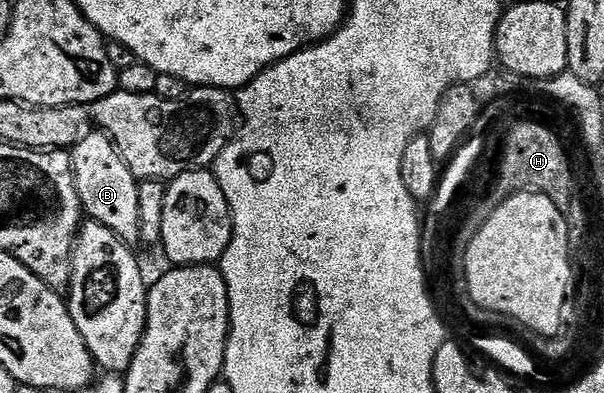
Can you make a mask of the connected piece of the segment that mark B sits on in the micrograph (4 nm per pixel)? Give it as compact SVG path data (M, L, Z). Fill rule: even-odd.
M89 132L70 151L71 167L75 173L75 187L84 215L90 221L105 224L121 241L128 244L139 242L141 212L137 204L139 182L119 154L110 138L102 132Z

